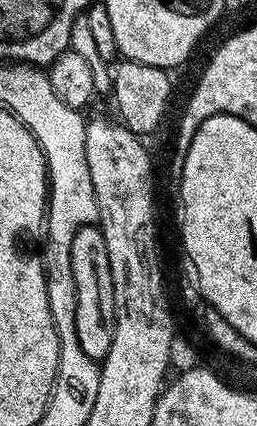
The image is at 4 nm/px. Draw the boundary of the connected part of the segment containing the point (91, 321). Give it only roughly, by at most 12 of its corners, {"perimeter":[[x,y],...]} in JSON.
{"perimeter":[[101,226],[72,237],[76,337],[112,349],[112,265]]}

